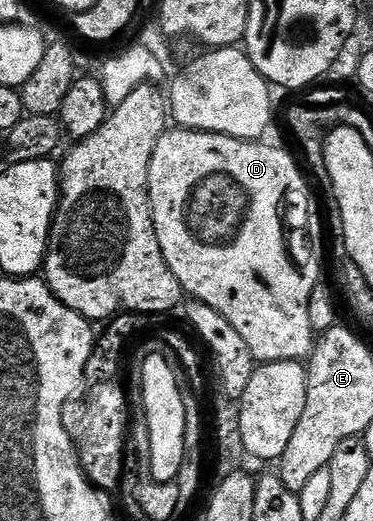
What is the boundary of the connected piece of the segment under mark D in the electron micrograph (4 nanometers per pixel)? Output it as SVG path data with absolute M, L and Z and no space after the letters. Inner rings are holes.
M173 127L165 130L162 138L158 138L158 146L154 146L154 154L150 158L150 174L148 175L148 197L154 218L154 230L158 234L158 242L162 246L162 254L168 263L168 269L178 278L181 289L191 299L200 300L206 306L218 310L238 334L250 346L252 359L260 364L273 364L283 360L307 361L314 347L314 333L310 326L310 294L314 294L316 285L321 283L320 248L316 245L316 236L320 232L320 216L312 205L312 196L308 193L308 184L300 173L301 165L284 148L275 148L272 144L254 140L239 140L233 136L223 136L213 132L195 132L189 128ZM297 220L300 229L291 232L288 224Z

